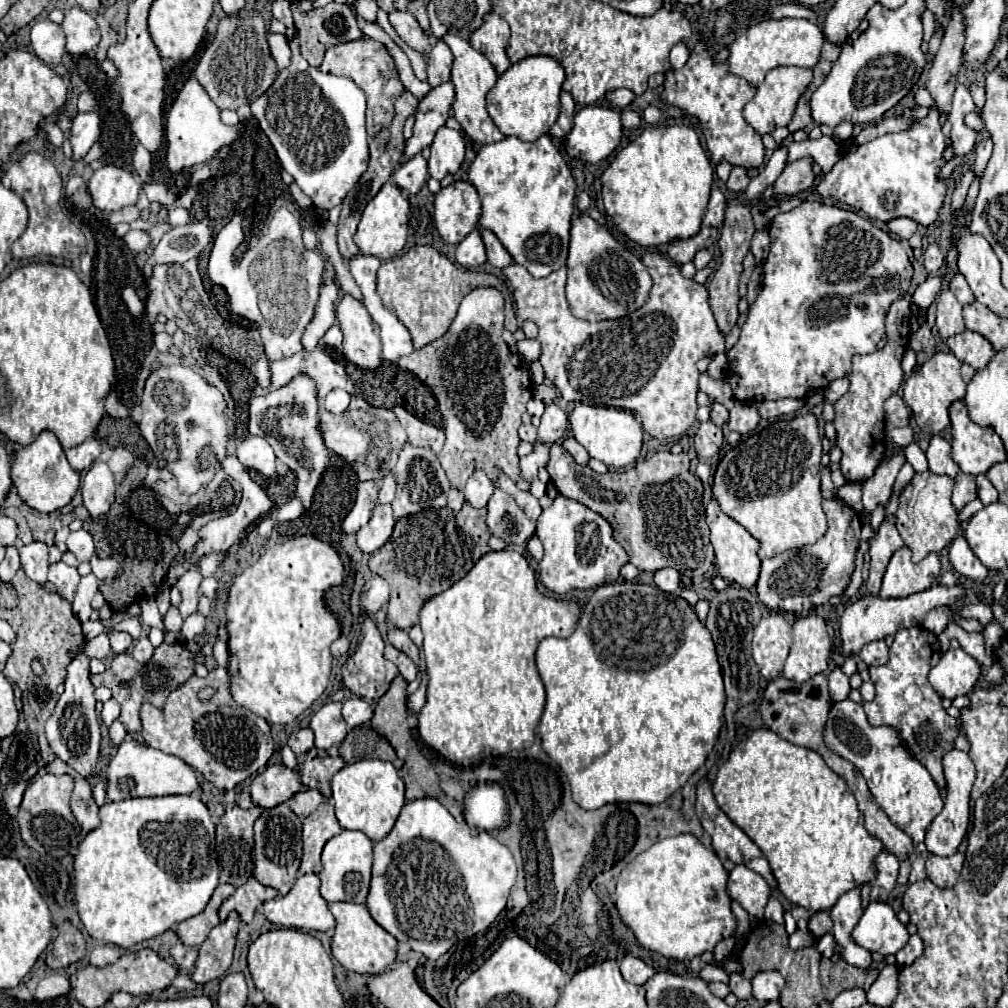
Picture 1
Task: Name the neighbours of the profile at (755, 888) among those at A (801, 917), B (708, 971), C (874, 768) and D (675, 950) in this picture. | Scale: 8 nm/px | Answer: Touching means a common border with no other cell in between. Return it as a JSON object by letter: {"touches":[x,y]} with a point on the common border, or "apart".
{"A":"apart","B":"apart","C":"apart","D":{"touches":[726,887]}}

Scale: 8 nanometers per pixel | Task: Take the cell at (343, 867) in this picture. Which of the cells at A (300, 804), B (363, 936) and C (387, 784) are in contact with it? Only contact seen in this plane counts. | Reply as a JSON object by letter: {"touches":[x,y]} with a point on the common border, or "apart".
{"A":"apart","B":{"touches":[347,901]},"C":{"touches":[361,832]}}

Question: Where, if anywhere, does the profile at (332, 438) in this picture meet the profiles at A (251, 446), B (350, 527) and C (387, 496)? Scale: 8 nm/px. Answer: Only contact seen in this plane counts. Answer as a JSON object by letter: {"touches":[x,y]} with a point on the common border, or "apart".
{"A":"apart","B":{"touches":[371,480]},"C":{"touches":[384,476]}}

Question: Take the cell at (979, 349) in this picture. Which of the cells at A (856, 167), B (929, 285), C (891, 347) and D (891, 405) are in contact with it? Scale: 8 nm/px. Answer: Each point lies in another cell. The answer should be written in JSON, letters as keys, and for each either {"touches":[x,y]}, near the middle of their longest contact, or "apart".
{"A":"apart","B":"apart","C":"apart","D":"apart"}

